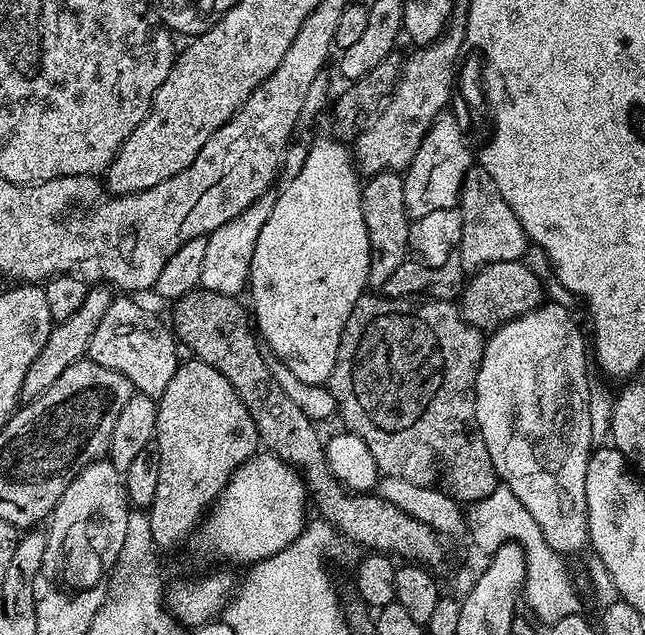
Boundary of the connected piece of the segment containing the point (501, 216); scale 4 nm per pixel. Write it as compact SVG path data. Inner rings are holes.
M479 166L469 168L466 178L460 187L460 203L462 214L462 238L458 249L458 259L465 271L473 272L478 267L502 261L521 259L530 247L528 236L522 230L522 222L506 206L506 198L502 198L502 190L494 186L494 178L486 174Z

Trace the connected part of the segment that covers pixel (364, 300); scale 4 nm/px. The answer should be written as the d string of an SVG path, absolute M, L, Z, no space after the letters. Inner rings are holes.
M365 294L358 298L358 302L354 306L354 310L350 310L350 318L346 318L346 326L342 330L342 338L340 339L340 345L338 346L338 358L336 359L336 365L334 366L334 370L332 371L332 376L327 382L327 387L332 389L332 393L334 394L334 398L336 399L336 407L342 413L344 412L344 416L349 420L350 423L353 424L355 429L354 435L358 438L362 438L362 442L366 442L366 446L370 446L370 454L374 454L374 462L381 470L381 473L385 477L393 476L394 478L402 478L406 482L414 482L415 484L426 484L429 486L435 485L436 475L440 472L440 480L439 483L443 485L446 489L449 496L455 498L457 501L465 502L464 500L468 500L467 502L475 502L481 500L482 498L486 498L491 494L493 490L498 487L498 477L496 474L496 470L494 468L494 462L490 460L490 454L486 451L482 446L476 446L476 448L468 448L468 424L470 428L470 401L476 395L476 375L478 374L478 370L480 369L480 363L482 362L482 354L484 353L484 346L486 343L486 336L481 329L474 327L472 324L466 323L464 320L464 315L460 313L459 307L452 300L433 300L431 298L405 298L403 300L395 300L394 298L390 298L389 296L385 296L383 294L372 294L376 296L371 296L371 294Z

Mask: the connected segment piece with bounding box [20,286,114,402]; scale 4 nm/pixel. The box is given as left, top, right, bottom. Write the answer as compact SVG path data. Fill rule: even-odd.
M89 287L82 306L65 320L53 323L50 338L46 338L46 346L42 346L38 358L34 358L34 362L30 362L30 370L26 370L26 378L20 391L21 401L31 402L38 399L42 394L46 394L46 390L50 390L50 386L54 386L55 380L69 366L74 366L74 362L87 357L90 338L94 338L94 330L98 328L102 314L106 314L106 310L110 308L112 299L114 299L114 292L111 287Z

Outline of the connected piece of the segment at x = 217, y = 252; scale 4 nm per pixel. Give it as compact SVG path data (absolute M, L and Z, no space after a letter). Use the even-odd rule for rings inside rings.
M265 194L255 200L238 218L230 218L226 226L209 232L206 242L206 259L202 261L202 276L199 287L206 292L226 294L239 297L240 291L248 288L250 262L254 258L254 246L258 242L258 234L262 234L262 226L266 226L266 218L270 218L273 197Z

